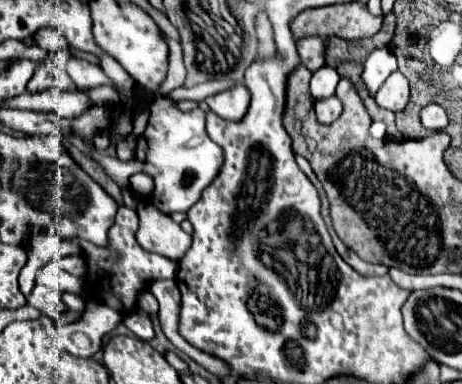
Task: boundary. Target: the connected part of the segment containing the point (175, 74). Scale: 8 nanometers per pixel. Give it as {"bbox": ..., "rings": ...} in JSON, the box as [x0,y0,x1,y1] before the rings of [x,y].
{"bbox":[161,33,187,91],"rings":[[[163,33],[163,37],[169,45],[169,71],[167,71],[165,81],[161,83],[161,91],[171,91],[171,89],[183,85],[187,71],[185,71],[185,65],[183,65],[183,49],[181,49],[179,41],[165,35],[165,33]]]}

